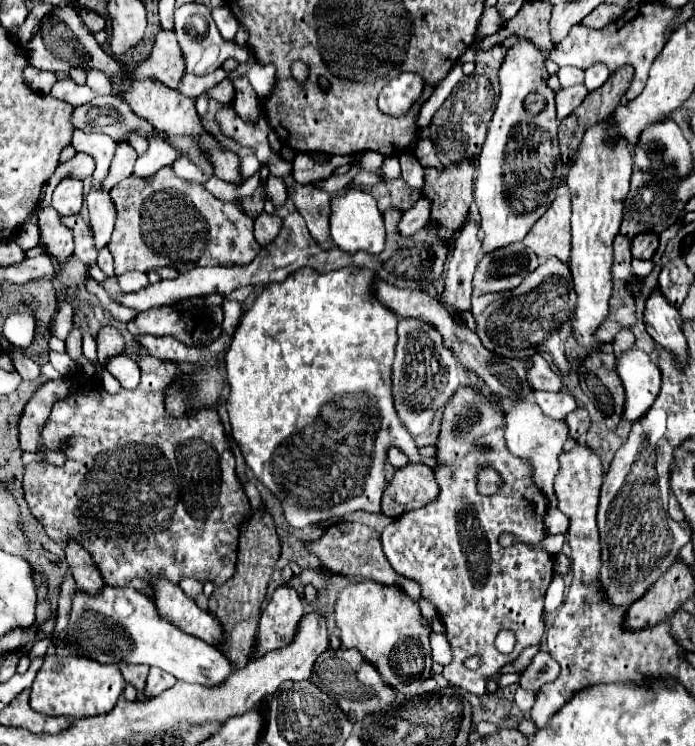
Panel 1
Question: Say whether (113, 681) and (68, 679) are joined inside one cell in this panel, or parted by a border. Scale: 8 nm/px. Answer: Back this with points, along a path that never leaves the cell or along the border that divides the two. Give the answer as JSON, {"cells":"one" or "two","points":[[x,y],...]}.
{"cells":"one","points":[[89,673]]}

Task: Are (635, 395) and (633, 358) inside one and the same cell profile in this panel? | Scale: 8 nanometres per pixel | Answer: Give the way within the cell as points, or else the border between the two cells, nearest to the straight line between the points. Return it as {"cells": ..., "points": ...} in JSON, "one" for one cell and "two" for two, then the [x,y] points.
{"cells":"one","points":[[635,377]]}

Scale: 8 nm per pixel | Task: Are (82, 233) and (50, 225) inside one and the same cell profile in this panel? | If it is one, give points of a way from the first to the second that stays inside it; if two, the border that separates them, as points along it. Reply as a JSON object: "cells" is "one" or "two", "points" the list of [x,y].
{"cells":"two","points":[[60,216],[60,220],[62,221],[63,225],[66,225],[69,229],[71,229],[71,233],[73,234],[74,256]]}

